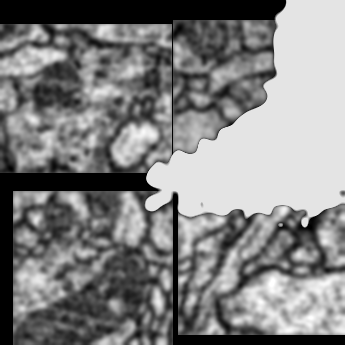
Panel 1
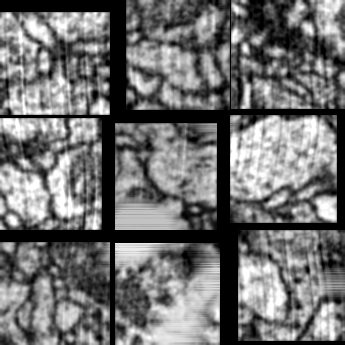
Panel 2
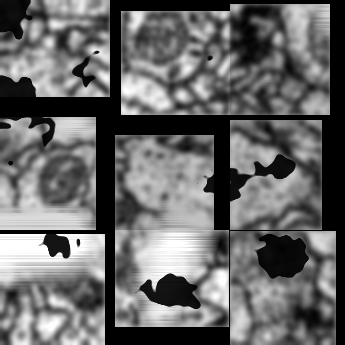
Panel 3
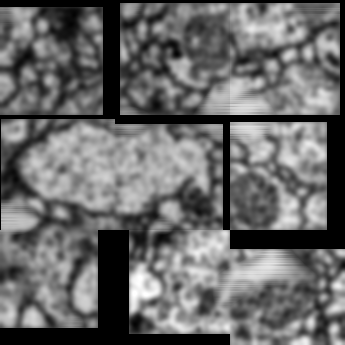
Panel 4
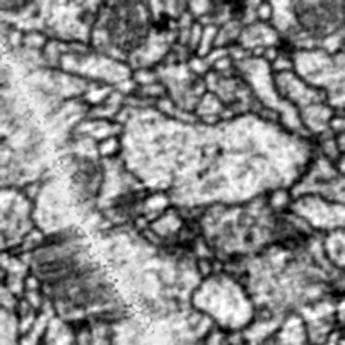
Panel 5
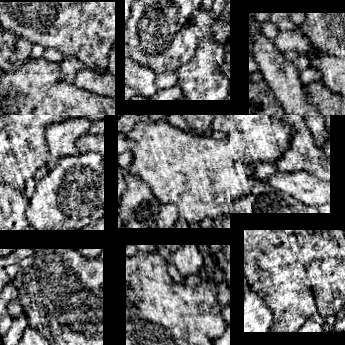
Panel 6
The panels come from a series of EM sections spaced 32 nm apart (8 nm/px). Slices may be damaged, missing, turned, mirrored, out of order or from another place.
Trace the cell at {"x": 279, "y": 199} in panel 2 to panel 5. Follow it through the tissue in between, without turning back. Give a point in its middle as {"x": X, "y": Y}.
{"x": 279, "y": 198}

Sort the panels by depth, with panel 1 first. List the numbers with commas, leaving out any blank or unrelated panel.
1, 6, 5, 4, 3, 2

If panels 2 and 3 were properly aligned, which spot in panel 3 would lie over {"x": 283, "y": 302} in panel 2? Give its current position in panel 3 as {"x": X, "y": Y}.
{"x": 248, "y": 328}

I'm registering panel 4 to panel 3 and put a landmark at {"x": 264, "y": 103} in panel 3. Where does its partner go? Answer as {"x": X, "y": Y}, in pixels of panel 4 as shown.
{"x": 52, "y": 92}

